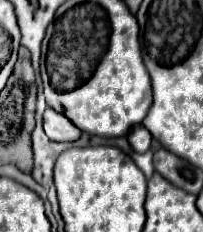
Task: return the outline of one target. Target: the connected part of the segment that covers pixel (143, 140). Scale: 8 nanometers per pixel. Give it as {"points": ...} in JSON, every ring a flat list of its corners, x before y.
{"points":[[137,125,137,127,133,127,131,131,129,131,129,135,127,135,127,139,129,139,129,145,133,147,133,151,137,151,137,153,143,153,143,151,147,151,149,147,151,147,151,133,143,127,143,125]]}

